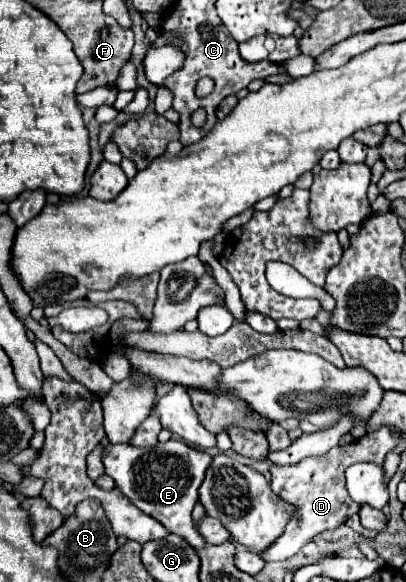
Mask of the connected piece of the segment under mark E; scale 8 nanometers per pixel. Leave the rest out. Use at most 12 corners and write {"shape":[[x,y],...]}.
{"shape":[[182,441],[108,445],[106,475],[132,505],[204,539],[192,509],[210,455]]}

